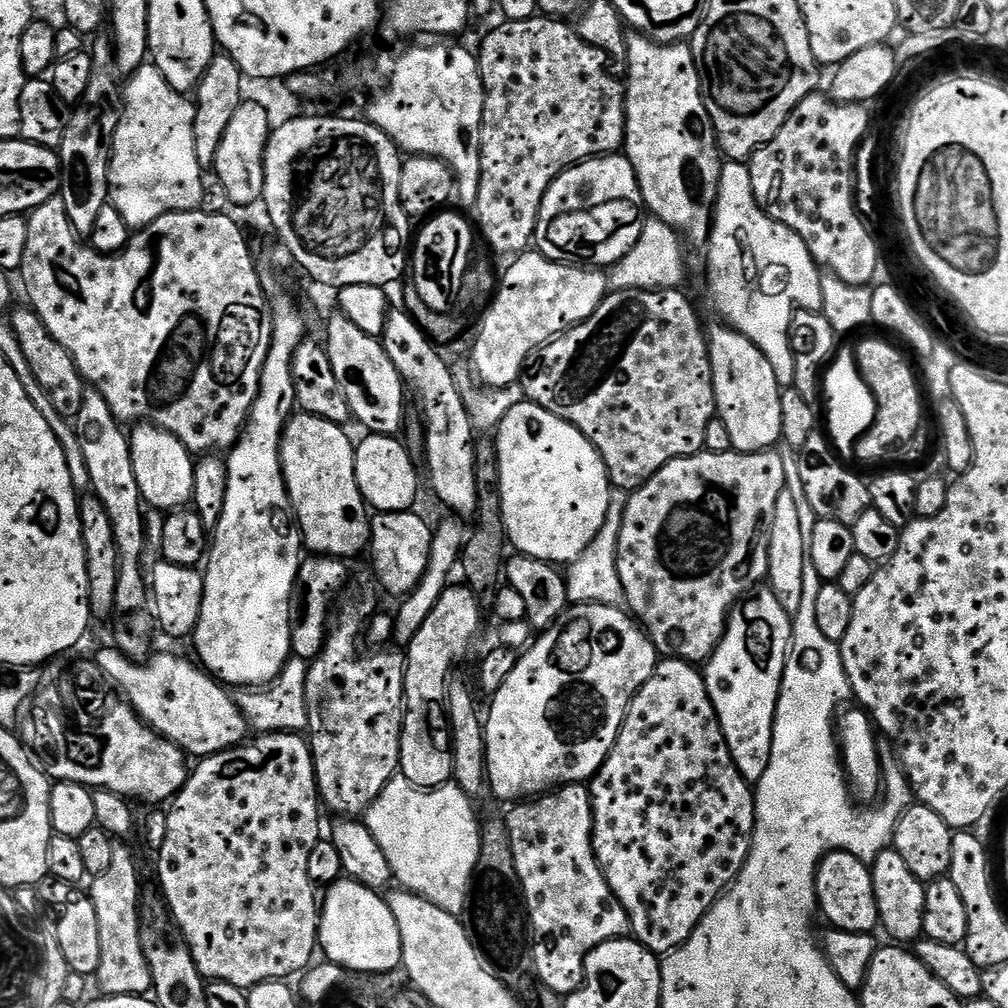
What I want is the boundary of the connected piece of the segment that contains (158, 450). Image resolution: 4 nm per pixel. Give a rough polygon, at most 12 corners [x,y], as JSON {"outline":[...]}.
{"outline":[[131,429],[134,478],[149,509],[192,499],[193,453],[174,434]]}

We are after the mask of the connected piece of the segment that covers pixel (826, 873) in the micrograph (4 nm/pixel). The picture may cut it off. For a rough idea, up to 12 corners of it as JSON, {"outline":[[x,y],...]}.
{"outline":[[849,852],[816,867],[816,902],[833,929],[880,928],[872,869]]}

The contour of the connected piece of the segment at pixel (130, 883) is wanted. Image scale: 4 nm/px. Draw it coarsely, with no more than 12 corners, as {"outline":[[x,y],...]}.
{"outline":[[124,842],[91,881],[104,996],[144,996],[140,872]]}

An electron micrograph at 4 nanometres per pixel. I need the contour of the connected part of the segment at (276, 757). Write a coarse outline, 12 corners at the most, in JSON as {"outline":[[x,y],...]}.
{"outline":[[309,741],[205,756],[163,903],[205,981],[303,973],[321,905]]}

